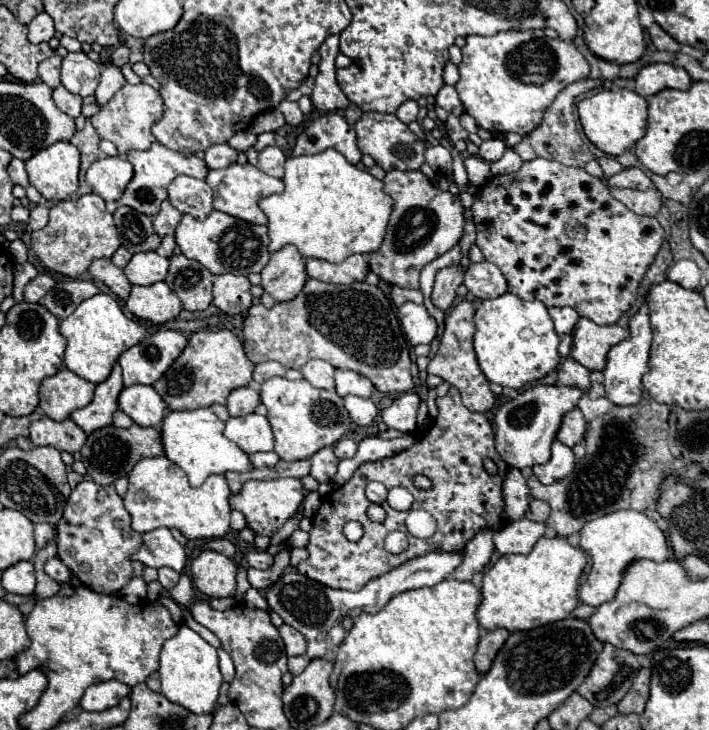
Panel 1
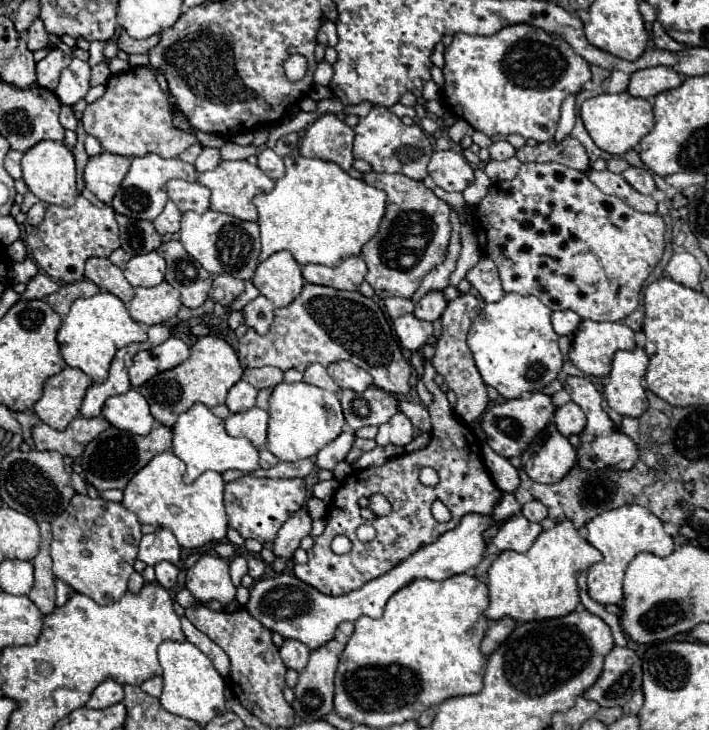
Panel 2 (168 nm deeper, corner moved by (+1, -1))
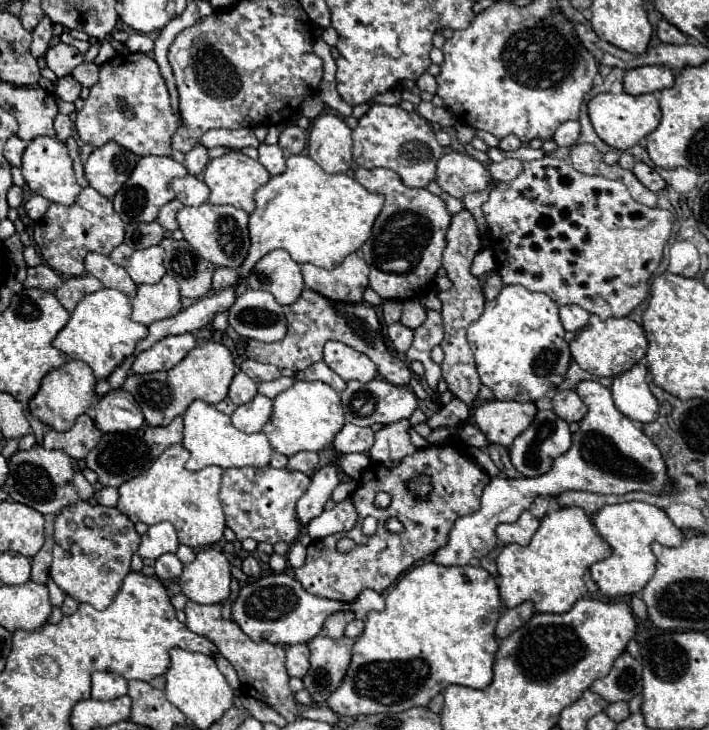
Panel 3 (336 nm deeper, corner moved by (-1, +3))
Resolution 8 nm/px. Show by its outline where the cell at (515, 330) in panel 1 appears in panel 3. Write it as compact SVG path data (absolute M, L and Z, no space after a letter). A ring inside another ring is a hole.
M505 285L493 301L487 301L481 319L469 325L467 343L475 353L475 363L481 375L481 383L487 385L495 393L497 399L537 401L549 389L555 389L565 379L571 353L569 353L569 345L565 343L563 335L565 335L565 329L559 321L559 307L549 295L533 293L525 289L523 285Z

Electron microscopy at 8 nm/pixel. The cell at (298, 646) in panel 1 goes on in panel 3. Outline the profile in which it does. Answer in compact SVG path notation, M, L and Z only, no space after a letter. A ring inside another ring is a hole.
M305 643L291 645L287 649L287 673L291 677L303 677L309 669L309 647Z

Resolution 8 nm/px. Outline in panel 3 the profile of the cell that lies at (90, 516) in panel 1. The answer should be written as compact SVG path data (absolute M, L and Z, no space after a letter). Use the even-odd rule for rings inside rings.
M79 499L57 515L51 579L63 593L75 597L79 603L105 609L131 571L131 557L139 549L139 543L141 535L135 531L133 521L117 507L91 505Z

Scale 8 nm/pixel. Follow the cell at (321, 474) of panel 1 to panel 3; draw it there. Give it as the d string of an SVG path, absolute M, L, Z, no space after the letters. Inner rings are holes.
M345 423L345 427L339 431L339 435L333 441L333 449L339 455L363 453L369 451L371 445L373 445L373 431L369 427L357 427L351 423Z

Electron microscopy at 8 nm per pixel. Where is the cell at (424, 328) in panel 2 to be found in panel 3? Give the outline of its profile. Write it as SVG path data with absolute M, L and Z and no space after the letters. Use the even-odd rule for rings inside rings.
M393 323L391 327L389 327L389 337L391 337L391 341L393 341L393 345L395 345L395 349L399 351L399 353L405 353L409 347L411 347L411 341L413 341L413 329L411 327L405 327L403 323Z

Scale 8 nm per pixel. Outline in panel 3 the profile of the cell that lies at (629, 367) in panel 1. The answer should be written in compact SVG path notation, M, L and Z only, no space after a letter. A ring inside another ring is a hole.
M635 363L631 369L619 373L613 379L611 393L615 407L629 419L639 423L655 421L659 413L659 405L653 393L649 391L647 367L643 363Z

